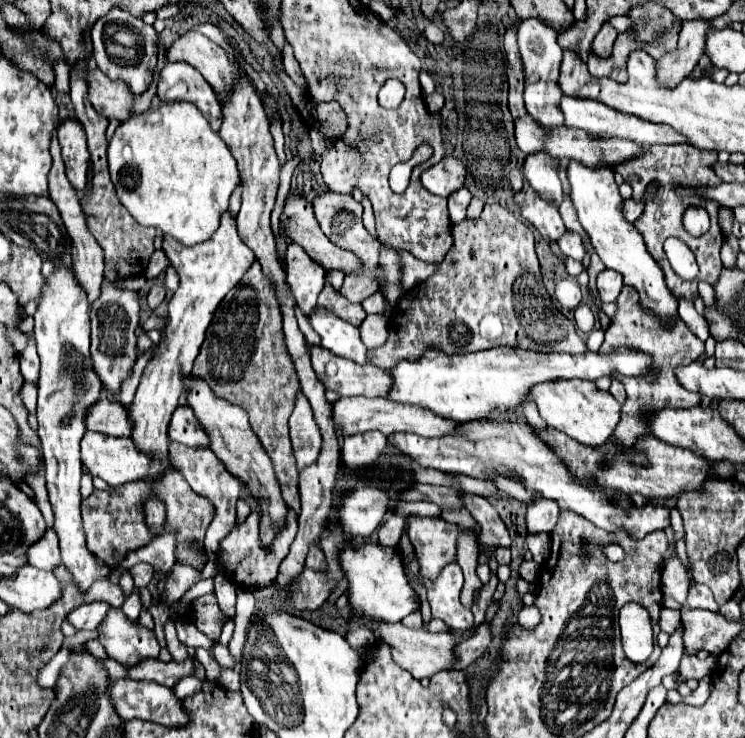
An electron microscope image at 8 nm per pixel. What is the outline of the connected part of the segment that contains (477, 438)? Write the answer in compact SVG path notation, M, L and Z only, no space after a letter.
M524 417L514 423L478 421L478 423L462 423L462 427L466 427L466 435L460 435L460 439L426 439L420 435L406 433L406 435L390 435L388 443L396 445L402 453L410 455L418 465L432 467L442 473L460 473L486 479L484 473L486 467L492 467L502 475L514 471L524 479L524 485L530 491L538 491L542 497L558 501L562 509L576 511L578 515L586 517L604 531L626 529L634 539L642 539L644 535L656 529L666 529L670 521L670 511L664 507L646 505L636 507L632 511L620 511L614 505L610 505L610 497L606 493L590 491L580 483L574 483L562 461L536 437L534 427L530 427Z

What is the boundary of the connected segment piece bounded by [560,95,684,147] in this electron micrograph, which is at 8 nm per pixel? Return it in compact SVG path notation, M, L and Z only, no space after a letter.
M562 97L560 111L564 115L564 125L566 127L576 127L582 131L590 131L594 135L606 135L606 137L620 137L620 139L630 139L632 143L642 143L650 147L652 143L682 143L684 137L678 135L672 127L660 125L660 123L650 123L644 119L638 119L636 115L626 115L622 111L614 111L606 107L604 103L596 103L592 99L578 99L578 97Z

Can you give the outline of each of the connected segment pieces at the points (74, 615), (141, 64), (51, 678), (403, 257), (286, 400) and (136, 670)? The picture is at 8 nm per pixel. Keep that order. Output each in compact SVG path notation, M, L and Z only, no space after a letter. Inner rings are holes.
M86 603L86 605L80 605L74 611L70 611L70 615L66 619L78 631L84 631L84 629L94 631L106 617L108 609L110 609L108 603Z
M113 7L110 12L108 12L102 19L98 19L96 23L94 23L94 27L92 27L92 43L94 43L94 59L96 59L96 63L98 63L98 67L110 77L110 79L122 79L122 81L126 81L128 85L130 85L130 89L132 89L132 93L136 93L136 95L140 95L140 93L144 93L146 89L148 89L148 85L150 85L150 81L152 81L152 69L156 67L156 57L158 57L158 43L156 43L156 31L154 31L154 27L148 27L142 19L138 19L138 17L130 17L131 14L128 11L122 10L119 7ZM126 17L128 17L128 27L132 27L132 31L134 33L138 33L140 37L142 37L142 55L138 57L138 61L136 63L132 63L132 65L118 65L118 63L114 63L110 57L106 57L106 45L104 45L104 29L106 29L106 21L110 23L110 21L126 21Z
M62 647L54 655L54 659L40 669L38 685L42 685L42 687L54 687L54 683L58 681L58 671L62 671L62 667L66 667L66 659L70 659L70 651L66 647Z
M398 251L400 257L400 273L402 273L402 291L410 291L414 289L418 283L426 281L430 275L434 275L436 267L440 263L422 263L420 259L414 259L414 255L410 255L410 251Z
M258 259L250 271L246 271L242 283L238 283L218 305L192 371L194 375L206 379L218 397L246 409L254 433L274 463L282 497L298 513L298 469L288 437L288 417L294 409L300 383L286 351L278 295L274 295L274 285L270 279L262 275Z
M144 659L126 667L126 673L130 679L156 681L164 687L174 687L178 679L192 675L192 659L186 659L184 663L176 663L176 661L164 663L160 659Z

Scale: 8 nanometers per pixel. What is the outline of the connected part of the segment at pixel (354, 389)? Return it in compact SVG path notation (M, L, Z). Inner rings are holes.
M308 345L308 349L318 379L326 389L336 391L340 397L384 397L392 385L390 373L376 365L358 365L354 361L346 361L318 345Z

